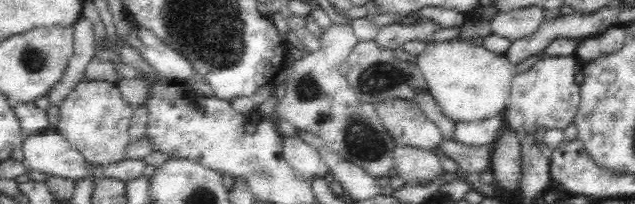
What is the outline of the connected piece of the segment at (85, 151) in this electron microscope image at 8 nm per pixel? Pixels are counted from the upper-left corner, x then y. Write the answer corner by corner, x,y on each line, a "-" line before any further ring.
83,79
60,99
60,116
52,130
63,135
67,143
91,162
101,164
122,159
123,150
131,142
128,128
134,109
123,98
116,81
107,79

